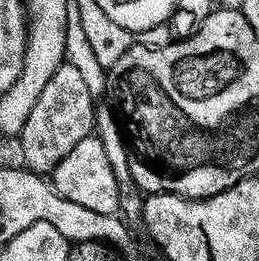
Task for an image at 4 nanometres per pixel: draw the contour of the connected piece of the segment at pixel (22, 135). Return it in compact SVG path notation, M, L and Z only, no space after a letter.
M67 63L62 64L48 79L47 86L40 91L40 96L19 133L18 143L23 164L36 174L53 172L54 167L81 139L91 136L95 128L95 108L96 101L89 90L89 83L83 80L76 68Z

